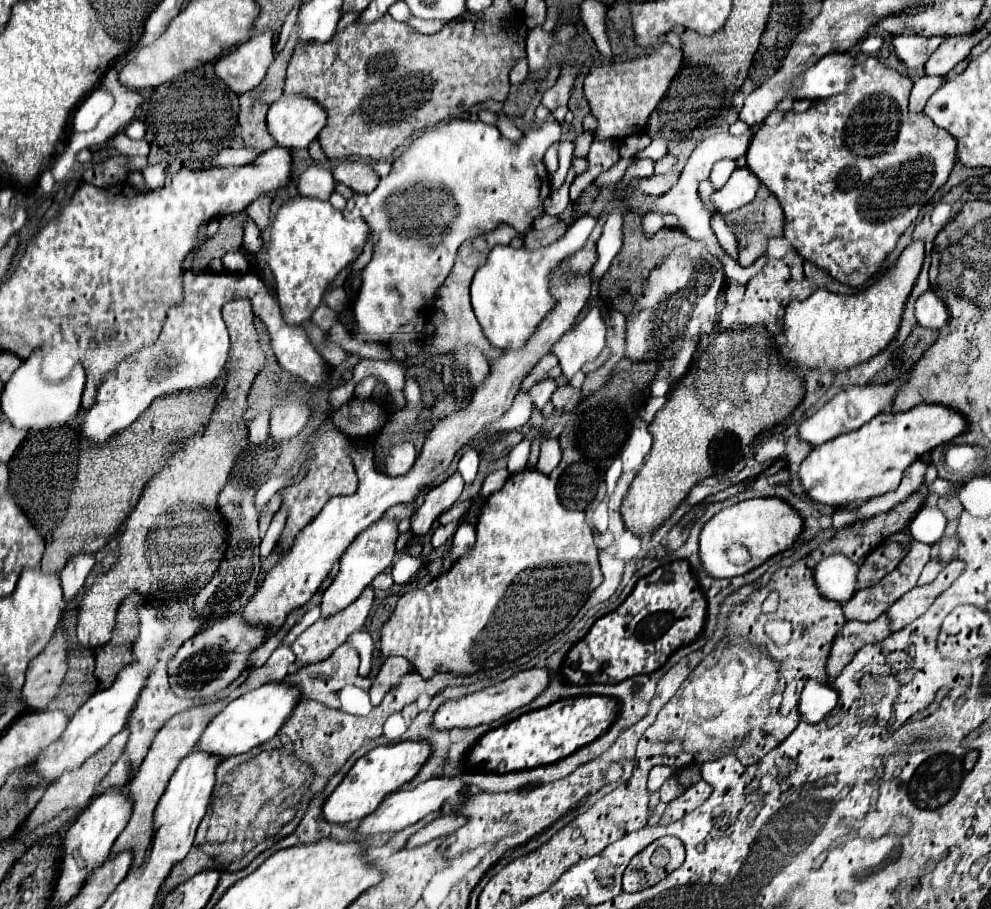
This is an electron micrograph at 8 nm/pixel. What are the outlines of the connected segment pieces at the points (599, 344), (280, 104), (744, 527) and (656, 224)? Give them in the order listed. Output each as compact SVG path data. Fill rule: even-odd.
M593 307L583 321L573 325L551 349L557 355L559 365L567 381L583 367L583 363L593 361L605 347L605 323L599 307Z
M281 95L267 113L267 131L281 147L303 149L325 127L327 113L303 95Z
M759 497L759 499L749 499L741 501L737 505L725 507L719 511L701 531L699 537L699 557L703 569L713 575L713 577L737 577L745 575L747 571L753 571L755 567L763 565L769 557L787 551L793 547L793 543L799 539L803 531L803 517L797 509L793 509L789 503L777 497ZM739 543L747 547L749 551L749 561L745 565L735 565L727 557L727 549Z
M651 212L643 218L643 229L647 237L653 236L661 227L664 227L664 214Z

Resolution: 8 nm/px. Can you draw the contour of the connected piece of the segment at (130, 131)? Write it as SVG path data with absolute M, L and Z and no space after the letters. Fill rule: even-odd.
M131 121L131 125L127 127L127 131L125 131L125 135L127 137L131 137L131 139L143 139L145 137L145 123L143 121Z

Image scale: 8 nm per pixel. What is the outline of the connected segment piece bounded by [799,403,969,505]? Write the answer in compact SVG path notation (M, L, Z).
M921 403L903 413L879 413L857 431L843 433L829 443L815 447L801 463L799 477L813 501L827 505L859 505L871 497L895 491L903 471L913 461L935 447L953 441L967 429L969 425L963 413L935 403Z

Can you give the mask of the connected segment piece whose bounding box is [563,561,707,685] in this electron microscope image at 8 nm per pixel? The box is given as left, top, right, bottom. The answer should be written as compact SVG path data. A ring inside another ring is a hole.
M671 561L659 565L653 573L641 577L631 595L613 613L595 621L563 663L563 675L569 683L619 683L631 675L653 673L681 647L693 643L705 627L707 597L691 571L689 561Z

